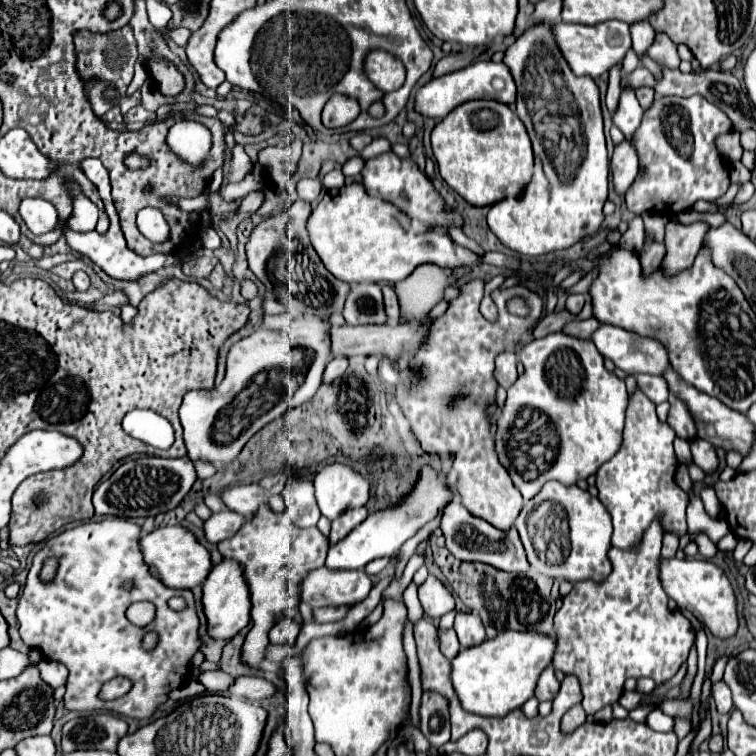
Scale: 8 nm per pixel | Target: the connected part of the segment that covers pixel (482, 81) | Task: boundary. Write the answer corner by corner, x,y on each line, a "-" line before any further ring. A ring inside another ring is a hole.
479,60
467,68
429,80
415,92
415,110
427,118
445,118
459,104
469,100
481,100
481,98
497,100
503,104
515,102
515,80
503,62
497,64
493,60

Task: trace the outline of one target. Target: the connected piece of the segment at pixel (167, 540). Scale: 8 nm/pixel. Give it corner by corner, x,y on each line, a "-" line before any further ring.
163,526
141,538
139,550
149,568
155,568
157,578
169,588
193,588
201,586
211,570
209,552
195,540
195,536
183,526

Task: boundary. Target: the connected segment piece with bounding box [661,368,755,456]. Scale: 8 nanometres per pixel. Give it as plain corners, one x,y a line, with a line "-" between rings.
673,368
665,370
661,374
669,386
669,394
673,396
681,396
681,402
685,402
687,410
691,412
693,420
695,420
695,426
697,426
697,436
711,442
713,446
719,446
723,450
737,450
739,454
747,454
749,448
751,448
751,442
755,438
755,426
747,420
745,414
737,412
737,410
731,410
729,406
725,406
723,402
719,402
717,398
711,398
703,392
699,392
695,386
689,386
677,372
673,372

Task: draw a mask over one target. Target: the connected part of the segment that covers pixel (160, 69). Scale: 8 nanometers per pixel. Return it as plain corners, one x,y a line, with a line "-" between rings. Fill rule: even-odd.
149,58
149,74
157,82
159,92
163,96
177,96
185,88
185,78
183,74
169,62
169,60
159,60
159,58

